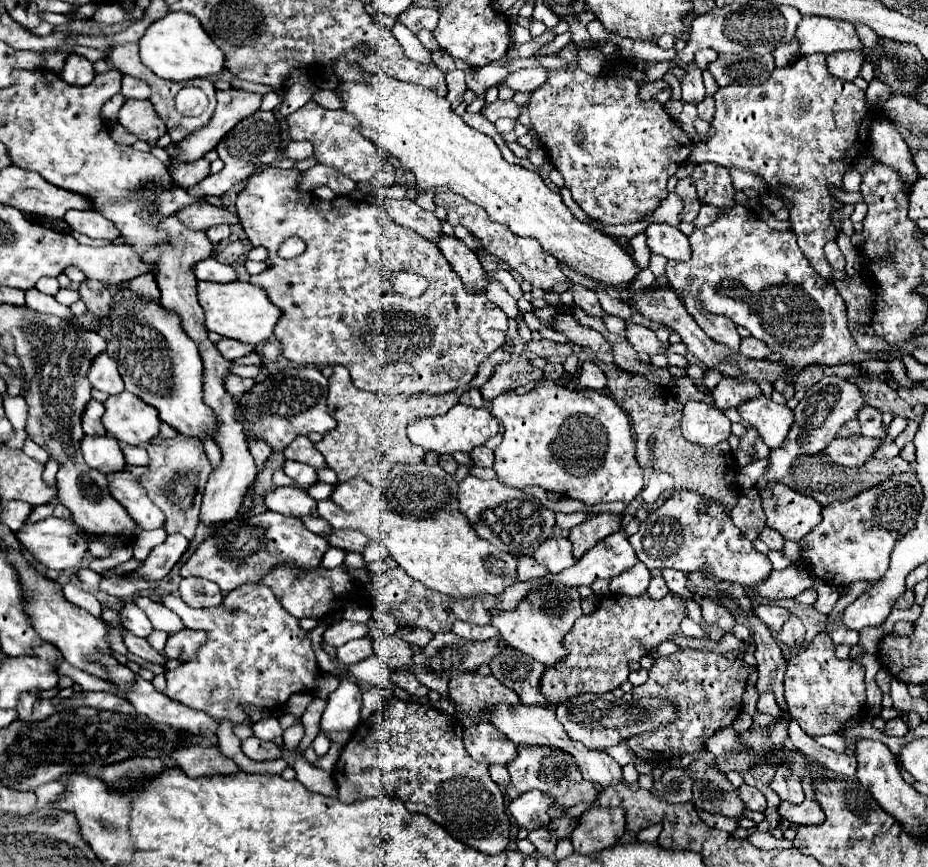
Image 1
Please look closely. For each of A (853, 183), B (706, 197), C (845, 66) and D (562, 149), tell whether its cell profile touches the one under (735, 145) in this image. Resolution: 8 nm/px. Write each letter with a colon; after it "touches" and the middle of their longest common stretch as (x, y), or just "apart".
A: touches (843, 175)
B: touches (711, 163)
C: touches (832, 73)
D: touches (690, 152)

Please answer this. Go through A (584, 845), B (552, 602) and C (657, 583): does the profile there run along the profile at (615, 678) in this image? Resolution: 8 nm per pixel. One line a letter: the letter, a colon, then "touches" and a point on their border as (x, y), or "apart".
A: apart
B: touches (563, 645)
C: touches (656, 600)

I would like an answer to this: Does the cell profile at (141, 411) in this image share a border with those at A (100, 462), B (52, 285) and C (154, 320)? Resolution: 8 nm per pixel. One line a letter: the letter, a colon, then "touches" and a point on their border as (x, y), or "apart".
A: touches (116, 439)
B: apart
C: touches (145, 403)

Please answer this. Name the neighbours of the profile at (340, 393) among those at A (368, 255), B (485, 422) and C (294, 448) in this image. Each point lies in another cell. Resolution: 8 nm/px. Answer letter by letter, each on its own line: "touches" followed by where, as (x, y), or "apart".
A: touches (385, 393)
B: touches (418, 418)
C: touches (320, 453)

